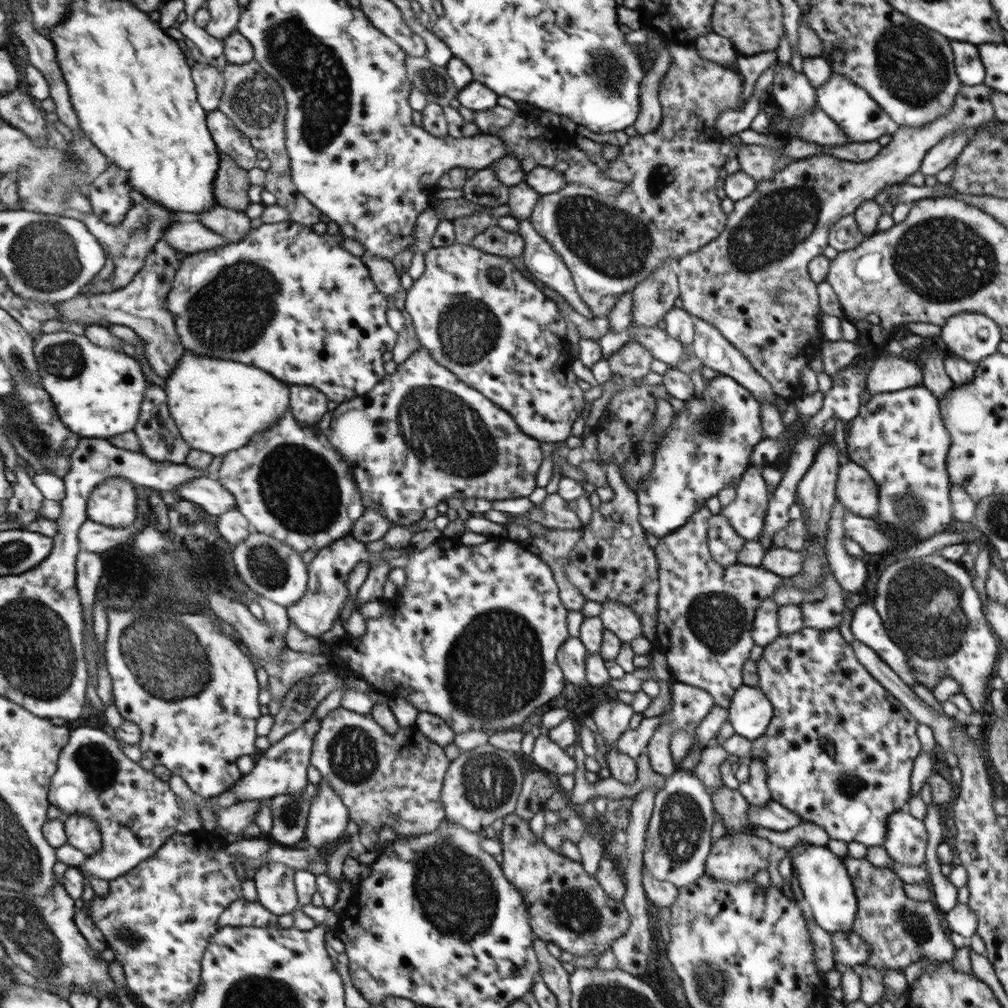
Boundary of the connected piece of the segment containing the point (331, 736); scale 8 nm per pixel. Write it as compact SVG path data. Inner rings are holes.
M342 706L324 719L316 737L311 764L334 785L338 795L348 805L349 818L359 826L359 839L366 848L378 845L378 832L384 825L390 826L398 836L411 837L434 831L445 819L446 812L440 796L451 760L446 755L446 749L426 738L416 723L399 727L397 732L389 734L374 721L371 713L358 714Z

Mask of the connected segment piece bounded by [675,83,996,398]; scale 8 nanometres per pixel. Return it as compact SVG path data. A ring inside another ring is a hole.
M984 83L974 86L962 85L962 90L956 95L956 100L952 103L952 107L946 111L946 115L934 120L924 128L908 128L900 127L899 131L892 134L892 140L884 146L879 153L868 161L852 162L830 155L812 156L806 159L793 161L788 167L776 172L773 180L764 180L757 183L757 188L752 192L751 196L746 196L734 204L734 209L728 214L728 224L724 232L720 234L719 238L712 239L712 242L706 244L703 248L690 252L687 256L682 256L680 260L675 263L676 274L679 286L679 296L682 299L683 307L694 317L710 322L716 330L734 346L742 352L742 354L750 361L750 364L758 374L766 377L772 385L772 392L774 394L787 397L796 394L800 390L800 372L806 368L808 360L816 356L818 346L822 344L822 336L818 332L818 316L820 316L820 306L818 306L818 292L816 292L816 284L810 276L810 263L823 254L824 249L830 244L831 227L838 223L840 219L846 216L852 216L854 211L858 210L860 204L868 202L876 198L876 195L884 190L887 185L895 185L896 183L904 182L907 176L914 174L923 164L923 160L927 156L927 152L932 147L936 147L940 141L944 140L951 133L958 133L968 129L978 129L989 121L995 118L995 105L992 104L992 96L995 95L996 90Z

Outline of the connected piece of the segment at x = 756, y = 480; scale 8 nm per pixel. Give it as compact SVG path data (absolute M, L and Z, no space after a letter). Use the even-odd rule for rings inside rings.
M750 467L737 482L735 500L719 514L728 519L732 529L746 541L757 541L764 528L769 491L761 470Z

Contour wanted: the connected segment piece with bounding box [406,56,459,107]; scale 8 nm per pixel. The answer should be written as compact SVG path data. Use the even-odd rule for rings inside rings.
M410 56L406 60L406 75L424 93L427 102L434 102L441 107L448 106L459 93L446 67L432 65L426 57Z

